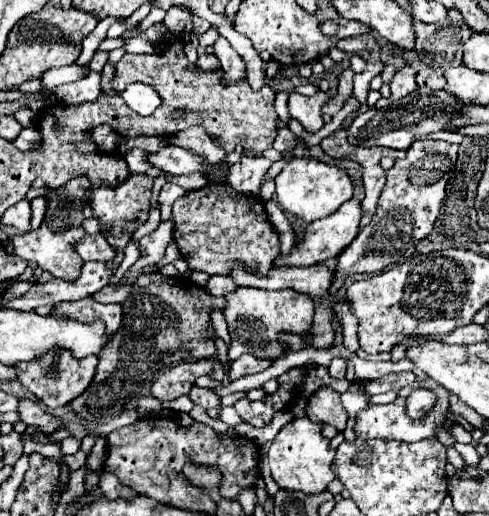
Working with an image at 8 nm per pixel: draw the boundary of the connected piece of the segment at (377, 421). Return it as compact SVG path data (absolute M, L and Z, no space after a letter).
M435 385L435 393L437 393L437 405L433 407L433 411L425 419L419 419L419 421L407 417L407 413L405 413L405 401L395 401L395 403L389 403L389 405L369 405L369 409L361 413L359 425L355 425L357 437L359 439L419 441L419 439L427 439L427 437L437 435L437 431L447 421L447 413L451 413L451 409L449 409L449 393L439 393L439 385Z

